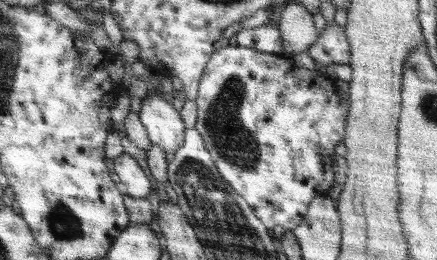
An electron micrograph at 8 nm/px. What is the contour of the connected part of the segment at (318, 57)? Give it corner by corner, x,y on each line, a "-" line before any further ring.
335,21
327,23
318,40
306,50
317,65
350,64
351,48
344,28

